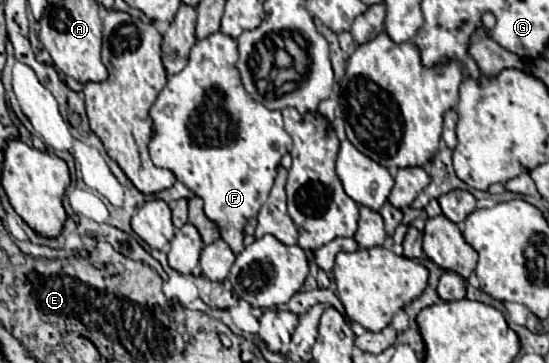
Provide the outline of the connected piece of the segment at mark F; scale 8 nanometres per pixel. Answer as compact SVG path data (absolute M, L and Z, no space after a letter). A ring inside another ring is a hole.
M215 32L215 34L211 34L211 38L197 40L195 46L191 48L187 66L185 66L179 74L169 76L167 86L159 92L155 104L151 106L151 116L153 116L153 122L155 122L155 136L153 136L151 144L149 144L149 154L151 154L153 164L155 164L155 166L161 166L161 168L169 168L169 170L177 176L179 182L183 182L189 190L193 190L197 196L203 198L207 218L219 224L221 238L231 246L231 250L233 250L235 254L239 254L239 252L243 250L243 226L245 226L245 222L247 222L251 216L257 216L259 208L263 206L263 202L265 202L267 196L269 196L269 190L271 190L273 180L275 180L275 174L277 174L277 166L279 166L283 154L287 154L287 152L291 150L291 136L289 136L289 134L285 132L285 128L283 128L281 112L279 112L279 110L267 110L261 102L255 102L255 100L245 92L245 88L243 88L243 84L241 84L241 78L239 78L239 70L237 70L237 66L235 66L237 58L239 58L237 40L233 40L231 36L227 36L227 34L223 34L223 32ZM169 104L173 104L175 108L173 108L173 114L171 114L171 116L165 116L165 114L163 114L163 108L167 108Z

